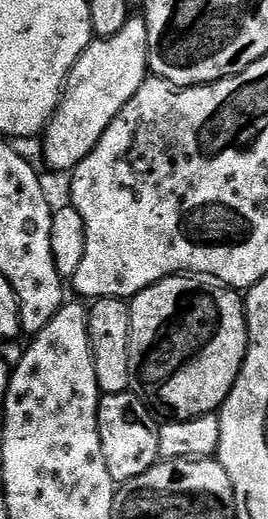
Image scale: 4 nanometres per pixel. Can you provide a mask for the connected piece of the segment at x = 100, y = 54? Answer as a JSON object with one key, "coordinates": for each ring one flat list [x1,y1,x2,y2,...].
{"coordinates":[[143,16,129,17,126,27,122,27,118,35,92,40,78,63,74,63,60,94,60,105,42,134,45,163,64,174,82,163,82,159,94,151,98,139,102,139,106,127,114,123,118,111,134,99,149,73,148,28]]}

